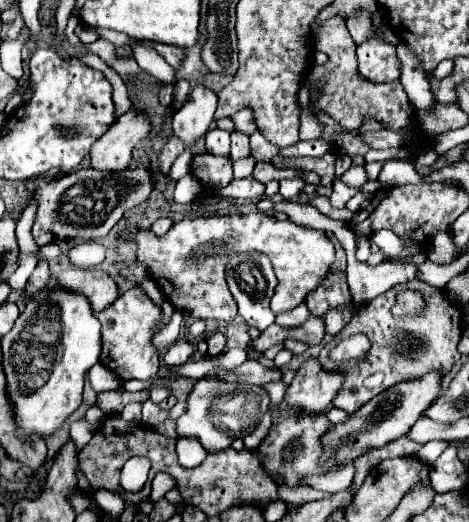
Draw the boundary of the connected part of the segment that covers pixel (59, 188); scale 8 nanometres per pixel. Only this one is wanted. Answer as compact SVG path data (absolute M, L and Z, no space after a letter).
M142 167L116 173L80 169L66 173L56 181L46 181L34 189L34 199L38 201L38 205L32 225L32 237L36 245L66 239L106 237L110 229L126 215L126 211L148 199L152 187L152 175Z

